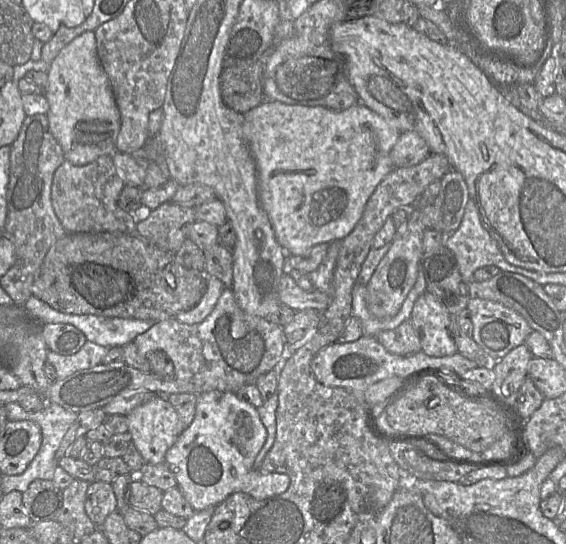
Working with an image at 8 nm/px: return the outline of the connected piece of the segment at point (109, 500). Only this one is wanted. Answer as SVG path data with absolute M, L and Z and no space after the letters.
M91 482L85 498L85 511L99 528L106 517L117 511L116 497L111 483Z

